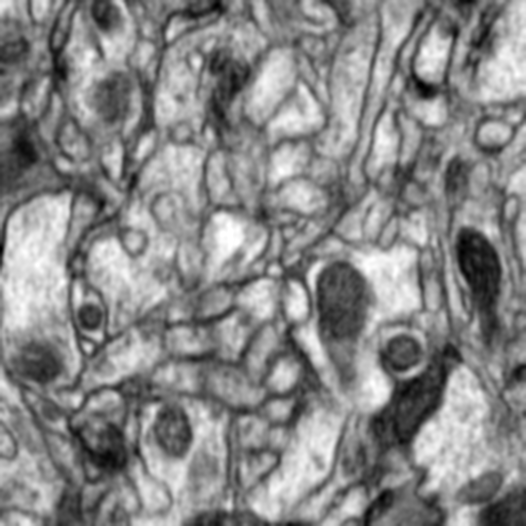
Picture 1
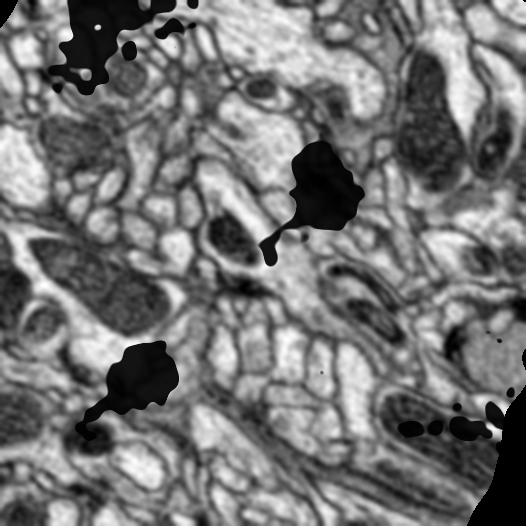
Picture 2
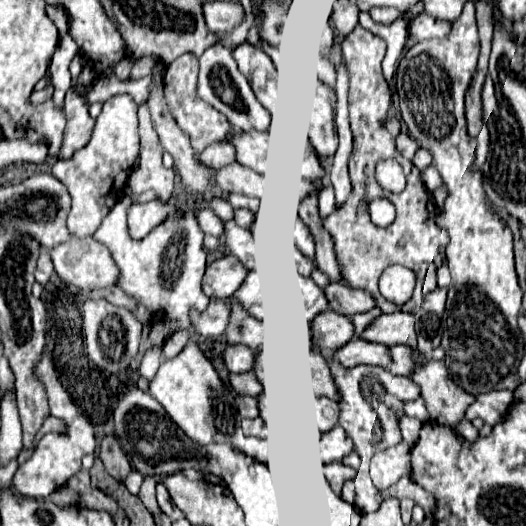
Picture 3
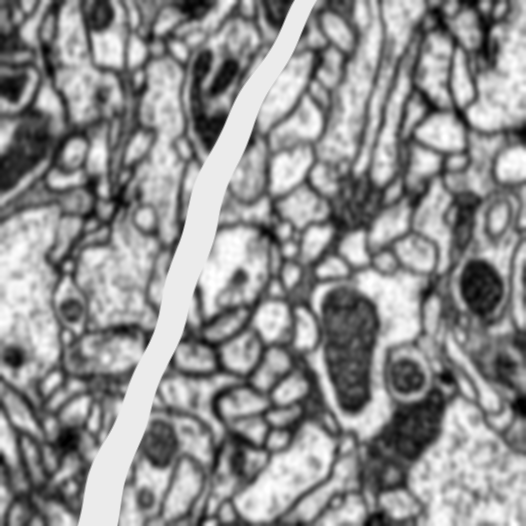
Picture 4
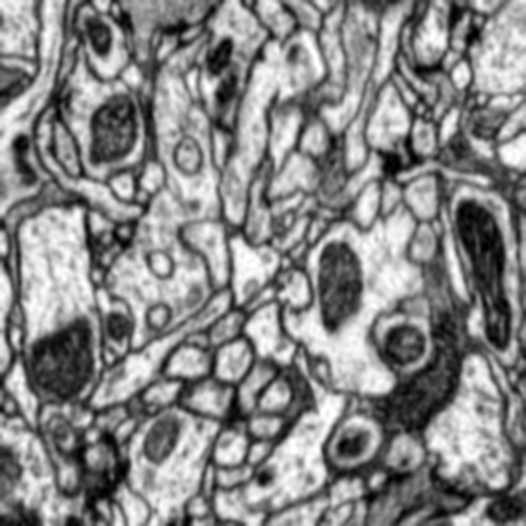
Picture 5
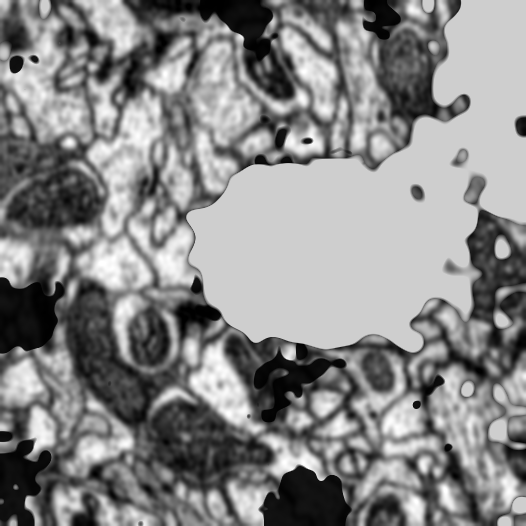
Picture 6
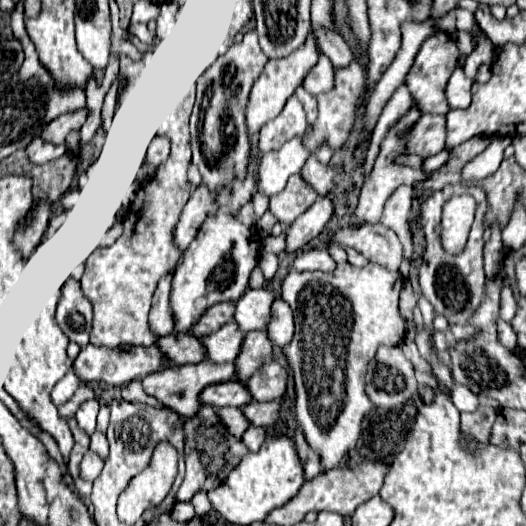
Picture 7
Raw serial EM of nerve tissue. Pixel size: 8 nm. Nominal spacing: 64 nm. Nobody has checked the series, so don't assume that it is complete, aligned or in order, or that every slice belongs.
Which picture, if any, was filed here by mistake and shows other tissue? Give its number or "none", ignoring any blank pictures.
none

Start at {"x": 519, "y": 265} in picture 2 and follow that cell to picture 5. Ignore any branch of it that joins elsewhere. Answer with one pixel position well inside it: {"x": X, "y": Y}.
{"x": 83, "y": 97}

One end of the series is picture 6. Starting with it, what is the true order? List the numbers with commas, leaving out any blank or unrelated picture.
6, 3, 5, 1, 4, 7, 2

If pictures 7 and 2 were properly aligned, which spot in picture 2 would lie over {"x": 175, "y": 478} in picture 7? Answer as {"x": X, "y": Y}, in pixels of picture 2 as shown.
{"x": 69, "y": 94}

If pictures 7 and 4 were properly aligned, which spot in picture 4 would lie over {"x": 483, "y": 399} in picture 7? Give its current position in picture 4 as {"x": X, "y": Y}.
{"x": 503, "y": 396}

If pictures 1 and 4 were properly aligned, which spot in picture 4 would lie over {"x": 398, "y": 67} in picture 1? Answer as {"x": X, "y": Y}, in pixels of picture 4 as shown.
{"x": 400, "y": 77}

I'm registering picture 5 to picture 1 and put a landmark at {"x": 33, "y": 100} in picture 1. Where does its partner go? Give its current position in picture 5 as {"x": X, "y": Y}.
{"x": 35, "y": 127}

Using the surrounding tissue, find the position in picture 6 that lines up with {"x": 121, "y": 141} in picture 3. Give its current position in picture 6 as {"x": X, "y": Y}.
{"x": 146, "y": 133}

